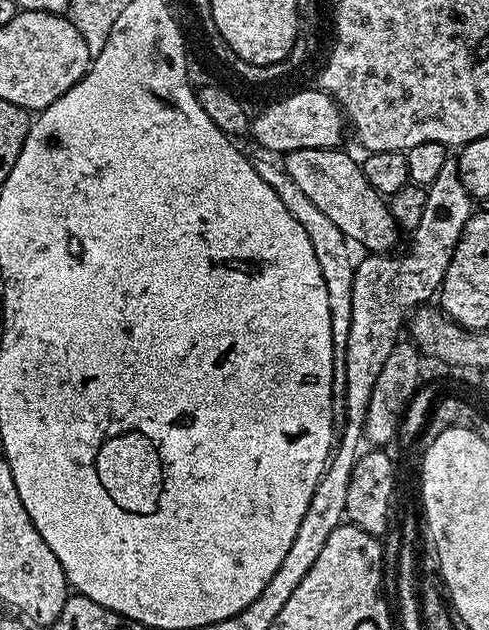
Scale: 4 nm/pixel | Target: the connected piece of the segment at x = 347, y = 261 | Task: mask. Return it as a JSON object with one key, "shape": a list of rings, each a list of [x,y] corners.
{"shape":[[[256,158],[254,165],[261,181],[265,181],[265,185],[269,185],[269,189],[273,189],[273,193],[277,193],[277,197],[281,197],[285,209],[301,224],[301,229],[305,229],[305,233],[309,233],[309,242],[313,244],[313,253],[317,256],[317,265],[320,267],[321,277],[325,281],[325,293],[329,293],[329,333],[333,333],[331,412],[336,417],[342,417],[345,413],[345,345],[349,345],[349,321],[353,321],[353,277],[356,264],[353,259],[351,263],[350,249],[352,250],[352,248],[349,246],[349,240],[341,233],[341,229],[337,229],[337,225],[333,225],[333,221],[329,221],[329,217],[325,217],[325,213],[321,213],[321,209],[317,209],[317,205],[313,205],[313,201],[309,201],[309,197],[305,197],[305,193],[301,193],[301,188],[295,184],[293,177],[289,177],[278,162],[270,163],[267,159]]]}

